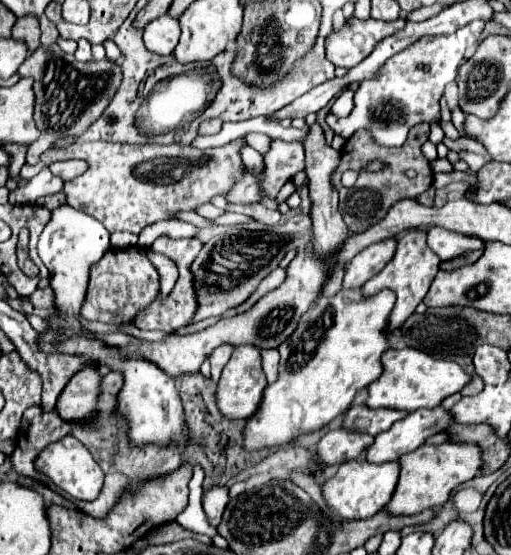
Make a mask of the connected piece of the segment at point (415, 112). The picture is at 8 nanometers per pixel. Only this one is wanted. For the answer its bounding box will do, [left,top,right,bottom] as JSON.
[326,20,484,148]

